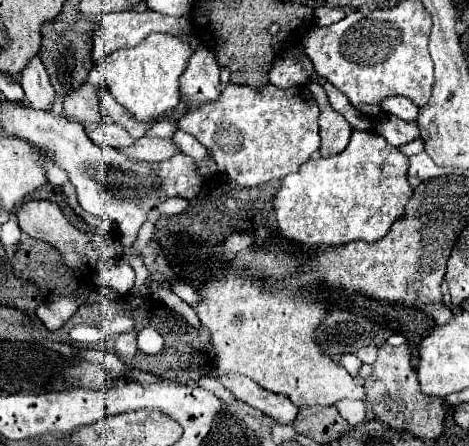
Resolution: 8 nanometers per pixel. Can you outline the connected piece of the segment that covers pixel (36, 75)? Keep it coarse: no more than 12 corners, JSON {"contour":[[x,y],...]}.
{"contour":[[37,55],[21,73],[25,97],[33,109],[53,109],[55,95]]}

